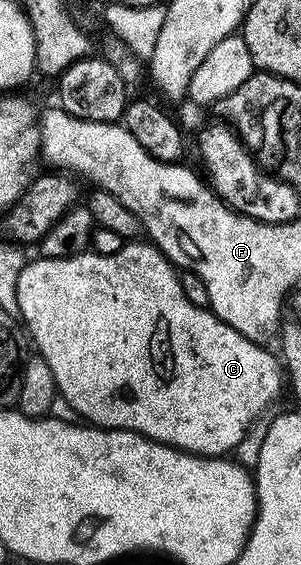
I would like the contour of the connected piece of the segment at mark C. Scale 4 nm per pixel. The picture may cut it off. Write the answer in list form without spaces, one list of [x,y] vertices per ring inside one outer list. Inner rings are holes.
[[[127,242],[127,243],[124,243],[124,246],[123,246],[123,248],[122,248],[122,249],[121,249],[121,250],[120,250],[120,252],[119,252],[119,253],[115,253],[115,254],[113,254],[113,255],[112,255],[112,256],[100,256],[100,255],[99,255],[99,253],[98,253],[98,252],[96,252],[96,251],[94,251],[94,250],[88,250],[88,251],[86,251],[86,252],[83,252],[83,253],[82,253],[82,254],[80,254],[80,256],[70,256],[70,257],[69,257],[69,258],[61,258],[61,259],[60,259],[60,260],[49,260],[49,259],[46,259],[46,258],[35,258],[35,261],[33,261],[33,259],[32,259],[32,260],[31,260],[31,261],[30,261],[30,262],[27,262],[27,263],[26,263],[26,264],[25,264],[25,265],[24,265],[24,267],[23,267],[23,269],[22,269],[22,270],[21,270],[21,272],[20,272],[20,277],[19,277],[19,278],[17,278],[17,282],[16,282],[16,309],[17,309],[17,312],[18,312],[18,315],[19,315],[19,316],[20,316],[20,317],[21,317],[21,320],[22,320],[22,323],[23,323],[23,324],[24,324],[24,325],[25,325],[25,328],[26,328],[26,331],[27,331],[27,332],[28,332],[28,333],[29,333],[29,336],[30,336],[30,339],[31,339],[31,340],[32,340],[32,341],[33,341],[33,344],[34,344],[34,340],[33,340],[33,339],[35,339],[35,344],[36,344],[36,346],[37,346],[37,347],[39,347],[39,348],[36,348],[36,349],[37,349],[37,352],[38,352],[38,355],[40,355],[40,356],[42,356],[42,358],[43,358],[43,361],[44,361],[44,362],[45,362],[45,363],[46,363],[46,364],[47,364],[47,365],[48,365],[48,366],[49,366],[49,370],[53,370],[53,378],[54,378],[54,379],[55,379],[55,386],[56,386],[56,389],[57,389],[57,392],[58,392],[58,395],[59,395],[59,396],[60,396],[60,397],[61,397],[61,400],[62,400],[62,403],[63,403],[63,400],[64,400],[64,402],[65,402],[65,403],[67,403],[67,404],[68,404],[68,406],[69,406],[69,407],[71,407],[71,408],[72,408],[72,410],[73,410],[73,411],[75,411],[75,412],[76,412],[76,414],[77,414],[77,415],[79,415],[79,416],[84,416],[84,418],[85,418],[85,419],[87,419],[87,420],[84,420],[84,421],[86,421],[86,423],[87,423],[87,424],[88,424],[88,425],[91,425],[91,426],[98,426],[98,427],[101,427],[101,428],[106,428],[106,429],[108,429],[108,428],[123,428],[123,429],[124,429],[124,430],[125,430],[125,431],[126,431],[126,432],[136,432],[136,433],[137,433],[137,434],[141,434],[141,435],[142,435],[142,436],[145,436],[145,437],[147,437],[147,439],[148,439],[148,440],[156,440],[156,442],[158,442],[158,443],[159,443],[159,444],[168,444],[168,446],[170,446],[170,448],[180,448],[180,449],[181,449],[181,450],[182,450],[182,451],[183,451],[183,452],[189,452],[189,453],[191,453],[191,455],[192,455],[192,456],[218,456],[218,457],[220,457],[220,458],[223,458],[223,457],[226,457],[226,456],[227,456],[227,455],[228,455],[228,454],[231,454],[231,453],[234,453],[234,451],[235,451],[235,447],[236,447],[236,446],[238,446],[238,443],[239,443],[239,442],[241,442],[241,440],[242,440],[242,439],[243,439],[243,438],[245,438],[245,437],[246,437],[246,434],[247,434],[247,432],[248,432],[248,431],[250,431],[250,429],[251,429],[251,428],[252,428],[252,427],[253,427],[253,425],[254,425],[254,424],[255,424],[255,423],[256,423],[256,421],[258,421],[258,420],[255,420],[255,419],[257,419],[257,418],[258,418],[258,416],[259,416],[259,415],[261,415],[261,414],[262,414],[262,412],[263,412],[263,411],[265,411],[265,410],[266,410],[266,408],[267,408],[267,407],[269,407],[269,406],[270,406],[270,404],[271,404],[271,403],[273,403],[273,402],[274,402],[274,400],[275,400],[275,399],[277,399],[277,398],[278,398],[278,396],[279,396],[279,395],[281,395],[281,394],[282,394],[282,392],[283,392],[283,395],[284,395],[284,392],[285,392],[285,369],[284,369],[284,367],[283,367],[283,365],[282,365],[282,363],[281,363],[281,361],[280,361],[280,359],[279,359],[279,357],[278,357],[278,355],[276,355],[276,353],[275,353],[275,352],[274,352],[274,351],[272,351],[272,349],[271,349],[271,352],[270,352],[270,350],[269,350],[269,349],[270,349],[270,347],[267,347],[267,346],[264,346],[264,345],[261,345],[261,344],[254,344],[254,342],[252,342],[252,340],[250,340],[250,339],[249,339],[249,338],[245,338],[245,334],[237,334],[237,330],[233,330],[233,326],[229,326],[229,325],[228,325],[228,324],[226,324],[226,323],[225,323],[225,322],[221,322],[221,321],[220,321],[220,320],[219,320],[219,319],[217,319],[217,318],[216,318],[216,316],[215,316],[215,315],[214,315],[214,314],[213,314],[213,313],[211,313],[211,312],[210,312],[210,310],[208,310],[208,309],[206,309],[206,308],[198,308],[198,307],[197,307],[197,306],[195,306],[195,305],[194,305],[194,304],[192,304],[192,303],[191,303],[191,302],[189,302],[189,300],[188,300],[188,299],[187,299],[187,298],[186,298],[186,296],[185,296],[185,294],[183,294],[183,293],[182,293],[182,286],[181,286],[181,282],[180,282],[180,281],[179,281],[179,277],[180,277],[180,273],[179,273],[179,272],[178,272],[178,271],[177,271],[177,269],[176,269],[176,267],[175,267],[175,265],[174,265],[174,264],[172,264],[172,263],[171,263],[171,261],[170,261],[170,260],[168,260],[168,259],[167,259],[167,257],[166,257],[166,256],[164,256],[164,255],[163,255],[163,253],[162,253],[162,252],[160,252],[160,251],[159,251],[159,249],[158,249],[158,248],[156,248],[156,247],[155,247],[155,245],[154,245],[154,244],[152,244],[152,243],[150,243],[150,242],[144,242],[144,244],[139,244],[139,243],[143,243],[143,242]]]

